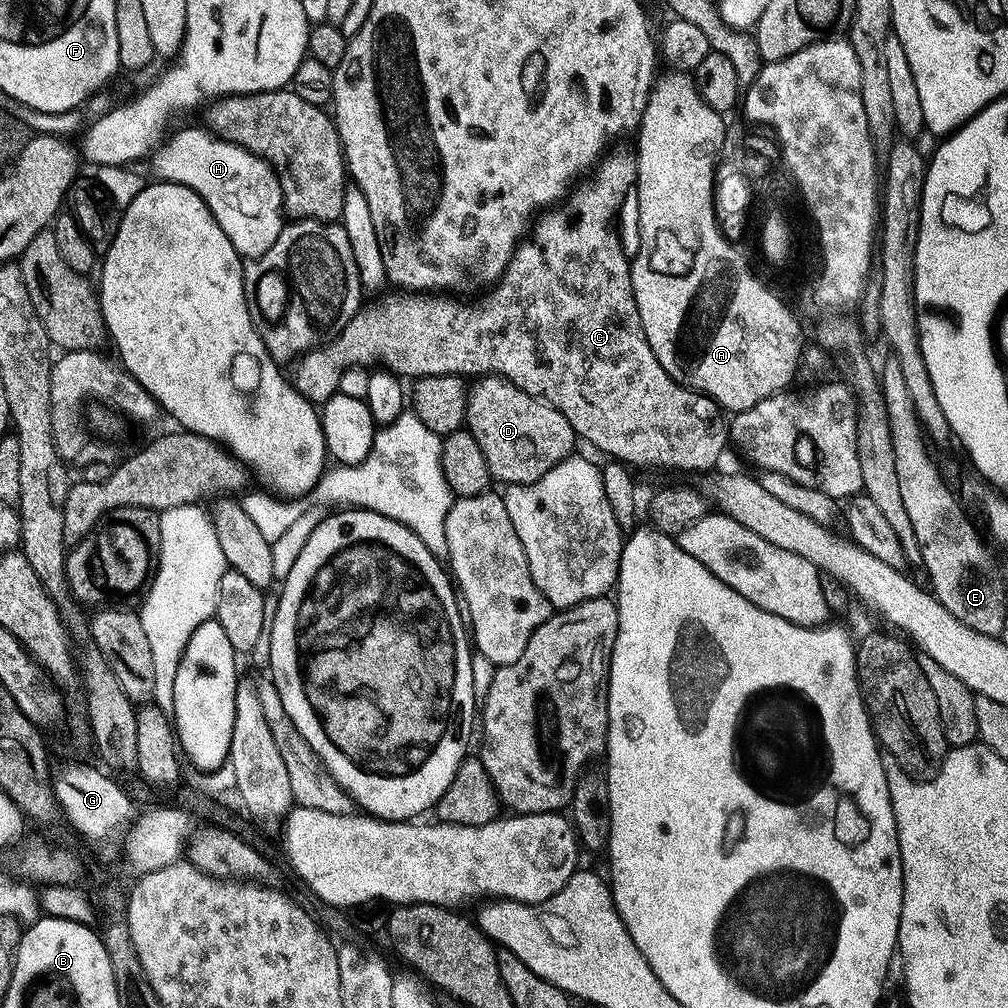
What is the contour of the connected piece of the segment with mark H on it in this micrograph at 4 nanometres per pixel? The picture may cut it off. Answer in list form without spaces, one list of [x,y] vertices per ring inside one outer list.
[[[197,126],[197,128],[184,128],[181,132],[169,135],[164,143],[152,153],[150,163],[152,163],[152,172],[156,175],[153,177],[157,181],[181,184],[200,195],[202,202],[206,202],[210,214],[214,214],[218,226],[222,226],[226,238],[230,238],[234,250],[240,257],[255,258],[266,254],[266,250],[274,246],[278,234],[285,226],[286,213],[280,179],[276,177],[276,172],[268,161],[260,156],[252,155],[242,146],[213,136],[203,126]]]

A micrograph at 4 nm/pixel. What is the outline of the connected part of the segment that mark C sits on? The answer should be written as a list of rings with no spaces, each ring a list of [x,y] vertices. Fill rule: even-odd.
[[[624,148],[618,149],[617,152],[611,152],[609,151],[595,165],[594,171],[587,177],[589,180],[585,184],[577,183],[563,202],[539,213],[530,238],[521,243],[512,256],[512,261],[506,266],[503,276],[496,281],[491,290],[485,291],[479,297],[481,300],[477,304],[463,304],[460,301],[463,299],[453,298],[448,294],[405,294],[403,291],[396,290],[393,291],[393,296],[381,295],[376,298],[381,298],[381,300],[374,301],[370,306],[361,307],[360,311],[354,314],[354,318],[350,318],[350,322],[346,322],[344,329],[329,344],[322,344],[319,348],[306,352],[299,360],[295,361],[296,373],[290,376],[290,380],[296,392],[312,404],[323,406],[341,391],[340,383],[343,382],[348,368],[366,368],[365,370],[368,370],[373,366],[383,366],[399,378],[406,378],[406,376],[412,376],[411,378],[421,376],[463,376],[465,378],[500,376],[503,380],[509,380],[514,386],[526,390],[526,394],[539,396],[550,406],[554,406],[554,410],[558,410],[566,418],[566,422],[570,422],[570,426],[583,443],[585,440],[586,443],[593,444],[598,451],[605,452],[608,455],[606,457],[613,461],[619,461],[636,470],[637,468],[669,468],[672,472],[710,471],[719,462],[724,447],[729,447],[730,444],[730,437],[726,431],[726,416],[715,400],[711,400],[702,392],[695,392],[692,388],[683,388],[674,378],[670,378],[670,374],[666,374],[666,370],[662,370],[662,362],[658,362],[658,358],[654,358],[654,350],[650,350],[650,342],[646,342],[646,334],[642,330],[642,318],[638,318],[638,306],[634,302],[630,256],[629,253],[624,253],[624,248],[620,245],[620,236],[616,233],[616,215],[619,214],[624,199],[627,196],[629,199],[630,193],[636,186],[636,154],[635,151],[628,149],[627,152]]]

